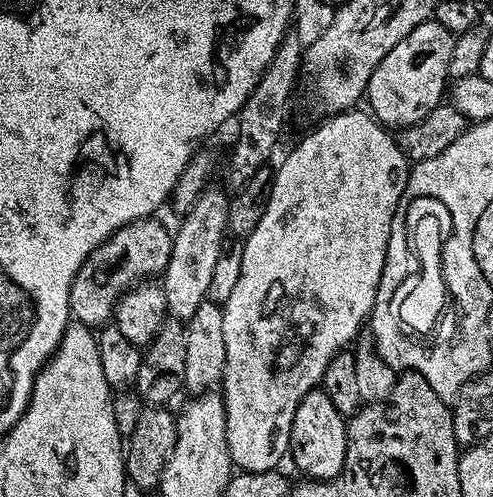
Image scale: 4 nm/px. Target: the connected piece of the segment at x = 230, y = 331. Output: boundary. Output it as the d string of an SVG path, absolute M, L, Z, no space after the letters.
M362 108L343 110L340 114L329 115L311 134L306 134L294 146L294 151L274 170L274 183L268 200L268 208L264 216L260 216L260 224L242 242L244 264L240 264L240 280L236 280L236 288L232 296L222 306L224 316L224 372L220 383L222 403L226 409L226 439L230 461L239 471L248 473L271 471L279 465L281 458L287 457L292 432L292 416L296 416L296 408L310 390L321 383L324 372L332 360L332 356L347 349L359 337L364 323L369 319L370 310L374 307L376 292L380 284L380 276L384 272L384 260L388 252L388 236L392 228L392 216L396 216L396 208L400 204L400 196L404 196L404 188L408 184L411 163L405 152L398 146L398 139L387 127L383 126L373 113Z

